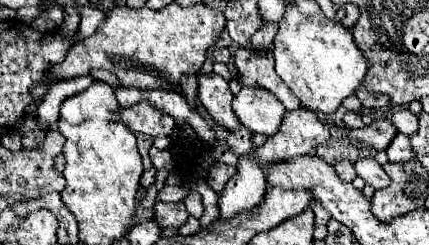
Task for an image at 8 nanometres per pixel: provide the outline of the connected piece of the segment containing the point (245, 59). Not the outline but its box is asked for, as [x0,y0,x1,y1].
[233,48,301,110]

